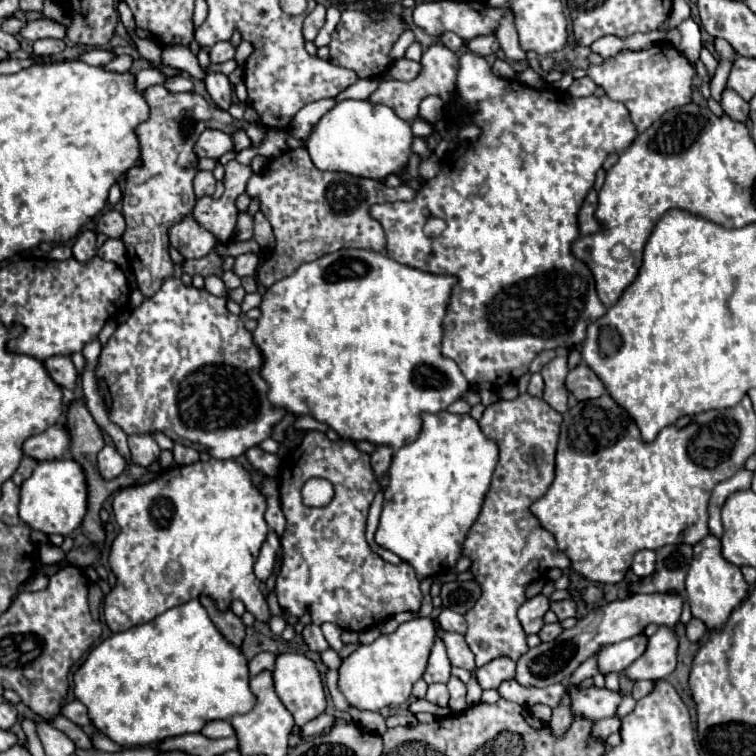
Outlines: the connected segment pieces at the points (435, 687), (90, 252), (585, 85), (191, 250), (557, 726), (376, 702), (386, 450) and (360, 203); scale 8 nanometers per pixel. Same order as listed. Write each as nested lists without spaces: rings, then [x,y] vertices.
[[[431,684],[425,696],[427,702],[437,704],[437,706],[447,706],[449,702],[449,694],[447,694],[447,686],[445,684]]]
[[[83,230],[75,244],[73,244],[73,256],[81,262],[85,262],[87,258],[93,258],[97,252],[97,246],[95,246],[95,232],[93,230]]]
[[[585,76],[585,78],[579,78],[579,80],[575,80],[571,86],[569,86],[569,94],[573,96],[573,98],[581,98],[581,96],[591,96],[593,92],[595,92],[595,82],[591,82],[591,78],[589,76]]]
[[[193,214],[181,218],[181,222],[169,228],[169,242],[183,254],[183,258],[203,258],[215,248],[215,234],[205,230]]]
[[[563,700],[555,710],[553,710],[553,718],[549,722],[549,730],[555,738],[563,738],[565,732],[569,730],[573,722],[573,714],[571,714],[571,708],[569,708],[569,702]]]
[[[417,618],[403,622],[393,634],[379,636],[373,644],[359,646],[339,666],[339,690],[357,710],[379,712],[385,706],[399,706],[409,700],[411,686],[423,676],[431,646],[435,642],[435,622]]]
[[[381,446],[371,454],[371,466],[373,466],[373,472],[377,478],[381,478],[381,474],[387,472],[387,468],[391,464],[391,454],[393,454],[393,450],[389,446]]]
[[[303,148],[285,150],[285,154],[271,158],[267,166],[271,168],[249,178],[245,190],[249,198],[261,202],[259,210],[265,214],[275,234],[275,248],[265,254],[255,274],[257,282],[265,288],[271,288],[287,274],[293,274],[303,262],[313,262],[343,248],[385,252],[385,234],[381,224],[371,216],[371,206],[415,198],[415,190],[407,184],[391,188],[381,180],[359,178],[343,172],[321,172],[313,166]]]

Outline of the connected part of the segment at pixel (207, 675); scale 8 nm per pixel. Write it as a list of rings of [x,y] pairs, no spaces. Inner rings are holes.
[[[189,600],[159,614],[147,624],[105,638],[75,670],[73,694],[87,706],[93,726],[125,748],[159,744],[165,738],[201,732],[205,722],[227,720],[251,710],[255,704],[255,696],[249,690],[249,670],[243,652],[223,640],[199,600]]]

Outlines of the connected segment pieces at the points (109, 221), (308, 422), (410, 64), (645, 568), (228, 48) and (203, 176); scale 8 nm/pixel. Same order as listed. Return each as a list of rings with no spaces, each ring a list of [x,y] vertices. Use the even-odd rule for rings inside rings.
[[[117,210],[105,212],[97,220],[97,232],[105,234],[109,238],[121,238],[123,232],[125,232],[125,218],[123,218],[123,214],[117,212]]]
[[[301,416],[301,418],[297,418],[297,420],[293,422],[293,426],[295,426],[297,430],[317,430],[317,432],[325,432],[325,430],[327,430],[327,424],[317,422],[317,420],[311,418],[311,416]]]
[[[399,58],[391,64],[391,70],[387,70],[385,78],[393,78],[393,80],[413,80],[421,70],[419,62],[407,60],[407,58]]]
[[[641,550],[641,552],[635,554],[631,570],[633,570],[637,576],[641,576],[641,578],[651,576],[651,574],[653,574],[653,568],[655,568],[655,552],[653,552],[653,550]]]
[[[217,42],[211,50],[209,50],[209,58],[213,64],[221,64],[225,60],[231,60],[235,56],[235,46],[231,42]]]
[[[197,172],[195,180],[193,180],[193,188],[195,188],[195,196],[203,198],[203,196],[211,196],[215,192],[215,178],[211,172]]]

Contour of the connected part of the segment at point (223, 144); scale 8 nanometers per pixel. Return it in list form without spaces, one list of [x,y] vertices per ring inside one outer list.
[[[207,128],[199,134],[193,150],[197,156],[207,156],[207,158],[219,158],[221,154],[229,152],[233,148],[231,136],[213,128]]]

